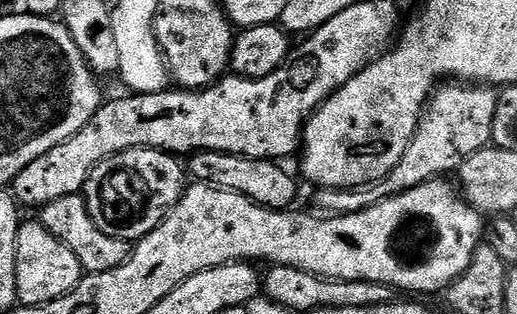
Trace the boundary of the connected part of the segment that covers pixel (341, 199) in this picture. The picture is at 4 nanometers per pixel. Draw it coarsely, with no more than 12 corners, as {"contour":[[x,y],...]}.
{"contour":[[498,94],[430,96],[401,161],[375,183],[316,190],[327,213],[364,211],[454,172],[491,143]]}

